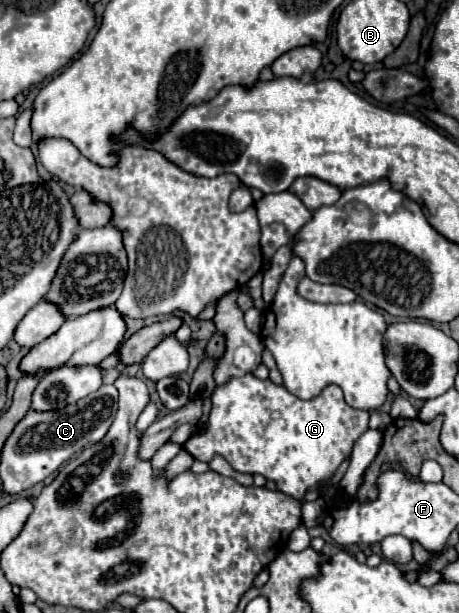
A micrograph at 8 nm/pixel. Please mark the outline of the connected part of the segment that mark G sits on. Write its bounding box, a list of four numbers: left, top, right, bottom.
[183,374,369,500]

